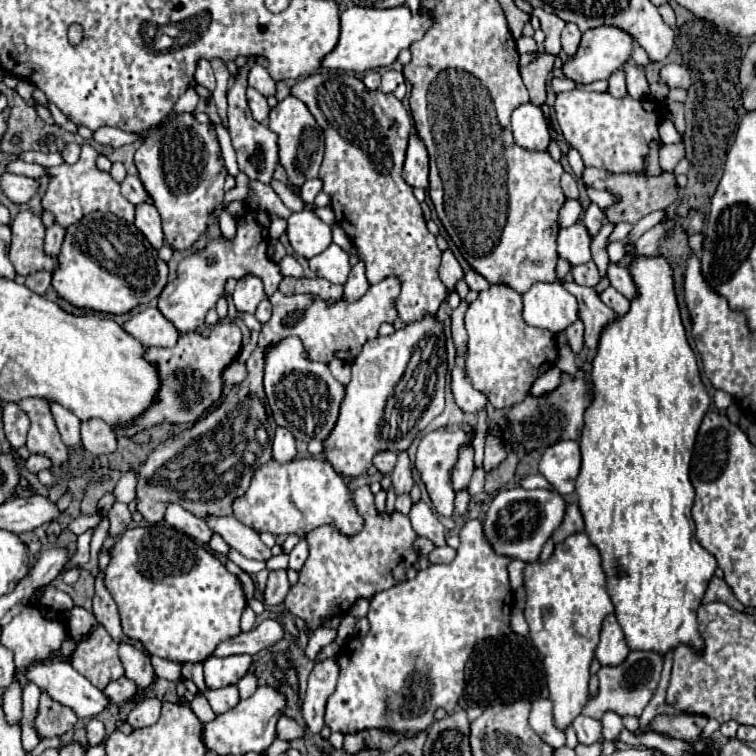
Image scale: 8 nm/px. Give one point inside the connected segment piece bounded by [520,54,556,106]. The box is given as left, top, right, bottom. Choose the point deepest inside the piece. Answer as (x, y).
(534, 75)

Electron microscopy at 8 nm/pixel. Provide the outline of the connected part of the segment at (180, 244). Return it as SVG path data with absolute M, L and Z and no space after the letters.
M174 114L166 126L142 140L134 156L140 180L162 216L166 242L184 252L220 220L224 210L224 180L228 176L216 136L216 124L200 124L194 114Z

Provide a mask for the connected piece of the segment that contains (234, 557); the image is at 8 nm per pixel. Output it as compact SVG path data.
M230 548L227 557L248 574L256 574L260 570L266 568L265 562L247 559L244 556L242 556L238 551L232 548Z

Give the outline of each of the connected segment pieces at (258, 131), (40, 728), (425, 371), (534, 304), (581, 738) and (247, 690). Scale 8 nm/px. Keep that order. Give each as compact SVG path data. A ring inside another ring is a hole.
M254 58L248 60L244 68L240 68L240 74L234 78L234 86L228 90L228 132L232 138L232 146L238 156L238 166L240 170L250 178L258 180L262 184L270 184L274 180L274 170L280 164L278 160L278 134L272 132L266 124L256 122L248 110L248 100L246 100L246 72L248 66L254 64Z
M42 692L40 708L36 716L36 732L40 738L54 738L54 736L64 734L74 728L76 720L78 718L76 714L72 714L72 710L54 702L52 698L48 698L48 694Z
M428 316L420 322L408 324L402 330L396 330L392 336L378 336L372 342L364 344L364 350L352 362L352 380L346 386L346 398L340 408L340 418L332 434L324 442L324 456L334 466L338 474L358 476L368 470L372 456L378 450L408 450L412 440L424 432L424 428L444 410L444 386L446 386L446 336L442 324ZM410 358L422 358L422 368L410 366Z
M538 282L524 296L524 320L530 326L552 330L554 334L566 330L580 318L576 298L566 292L560 282Z
M580 714L574 722L572 722L576 734L578 734L578 742L582 744L596 744L602 738L602 720L598 718L590 718Z
M248 672L240 682L238 682L238 688L240 688L240 698L248 698L256 692L256 686L258 686L258 676L256 672Z

